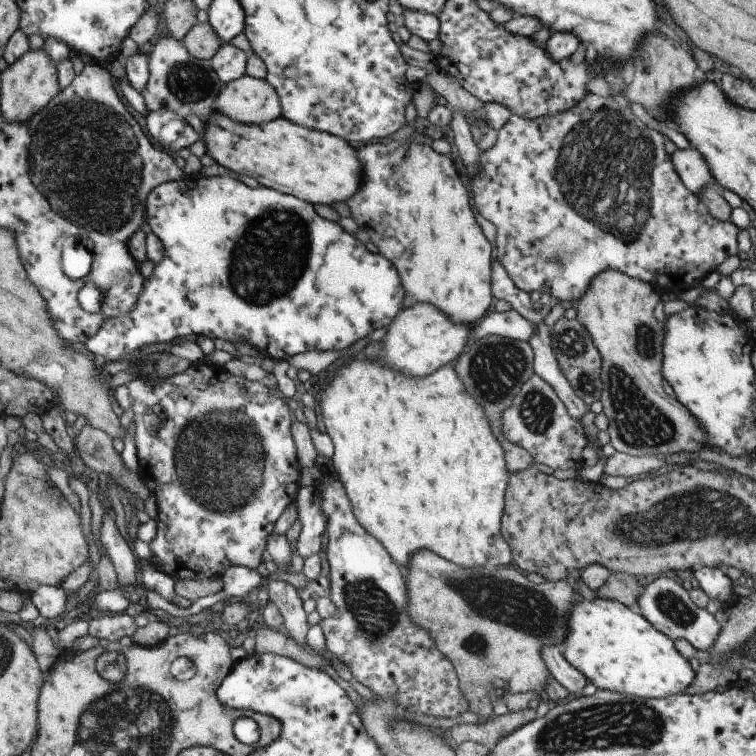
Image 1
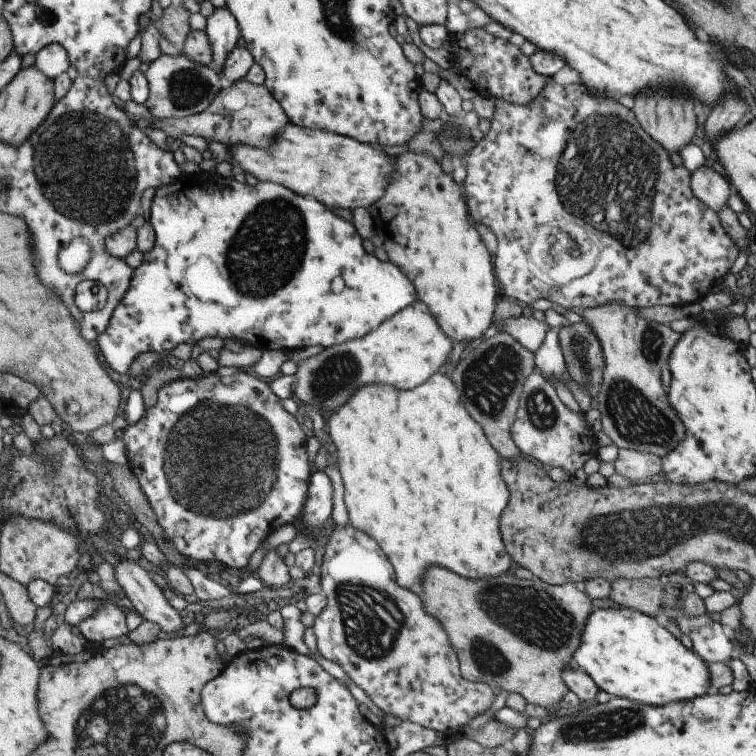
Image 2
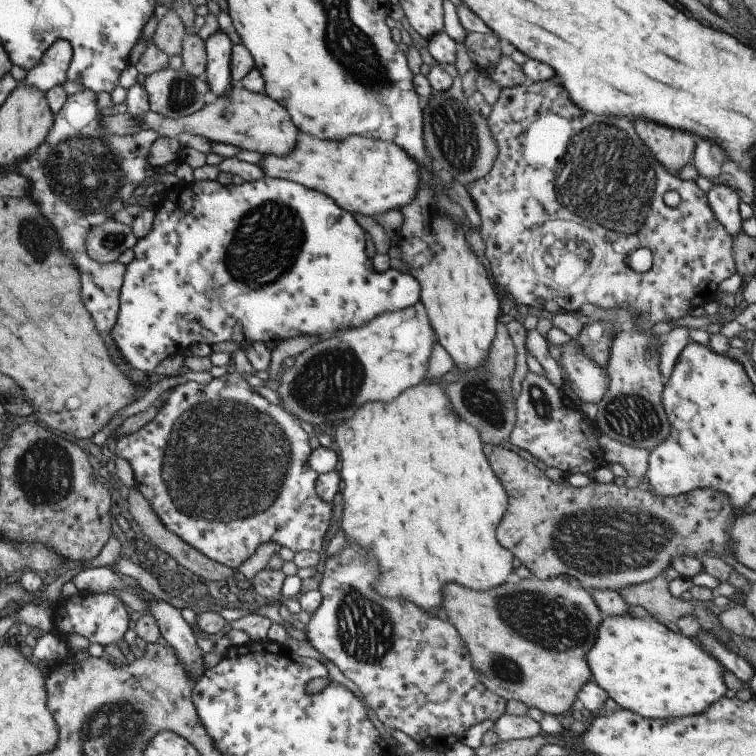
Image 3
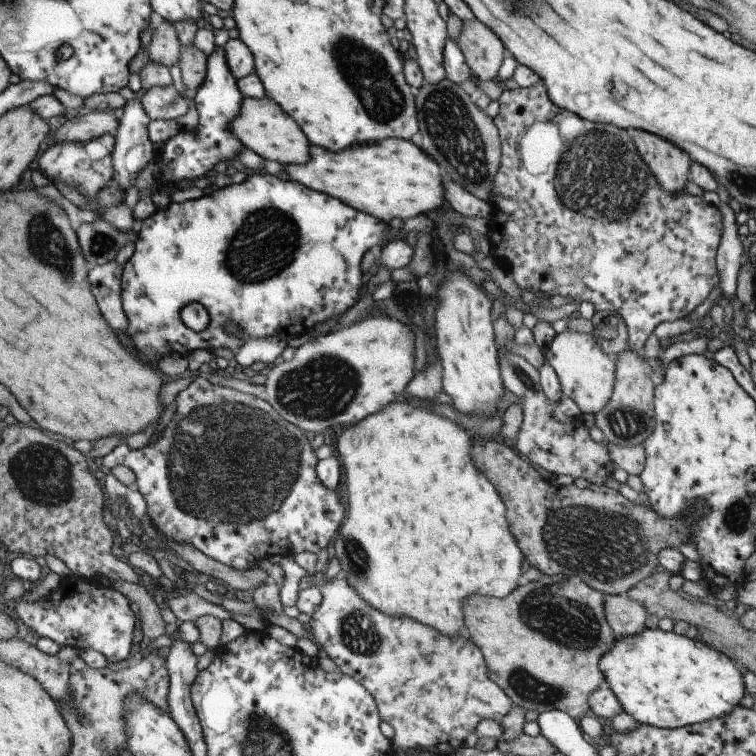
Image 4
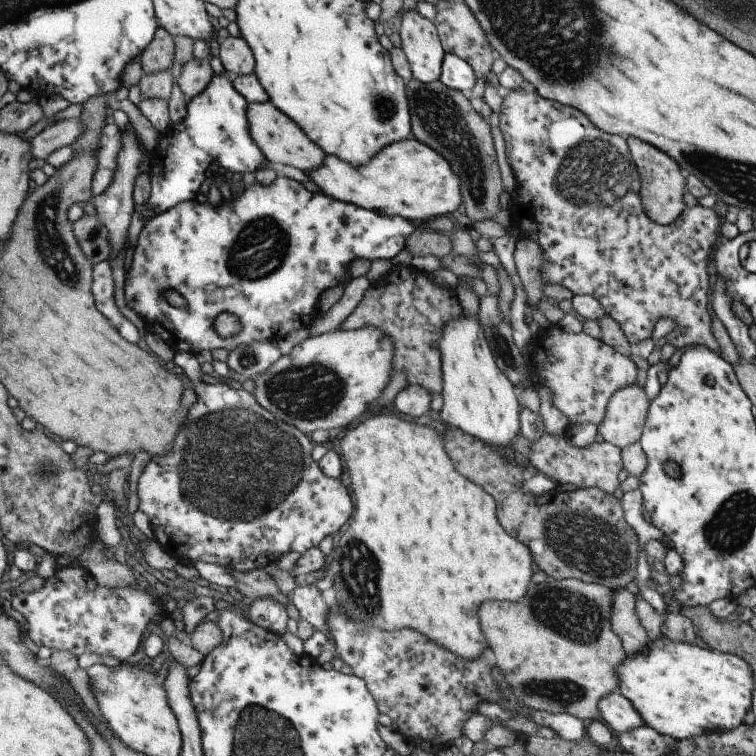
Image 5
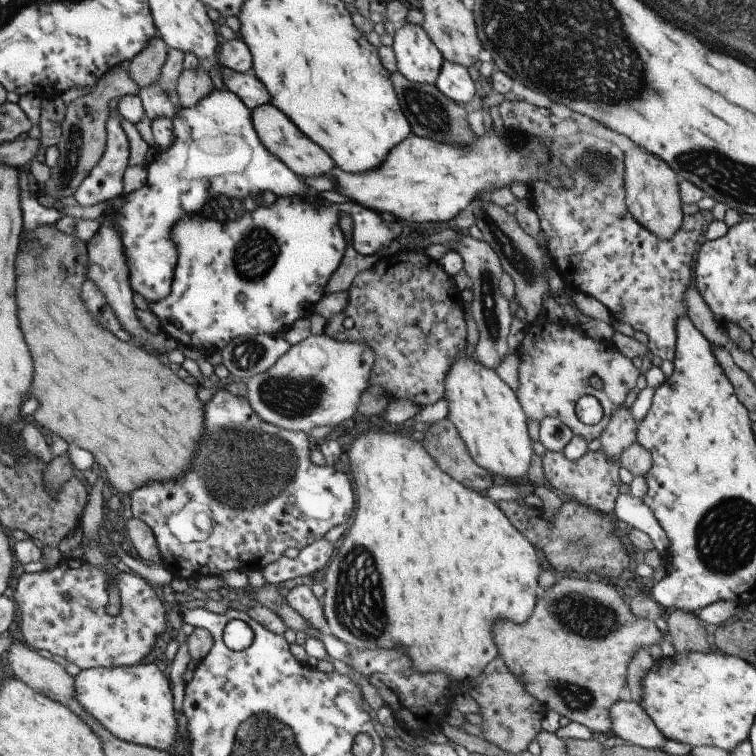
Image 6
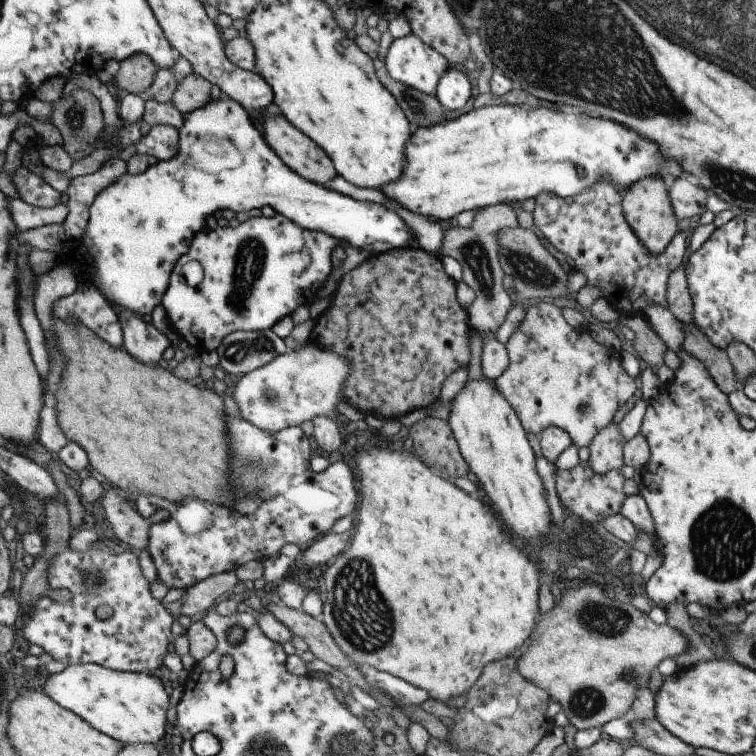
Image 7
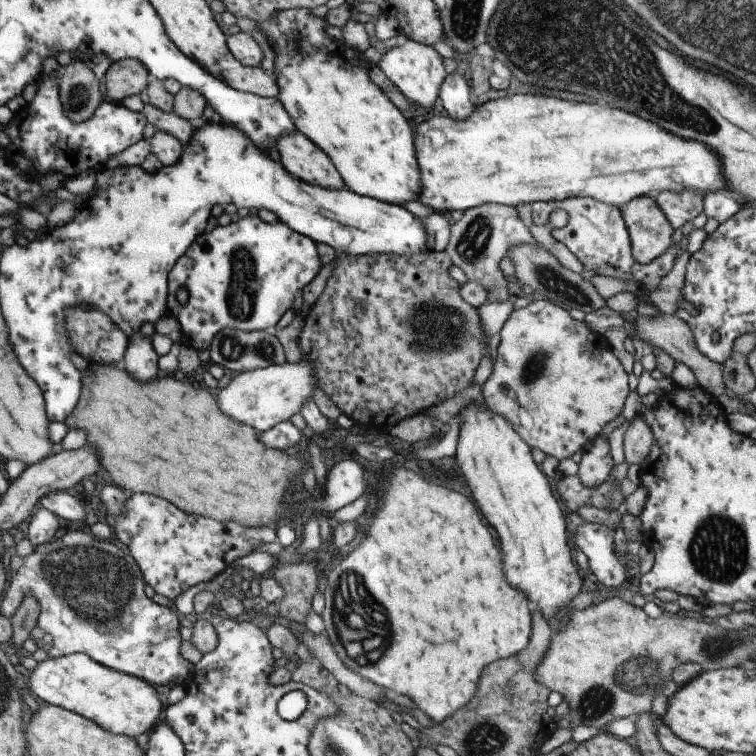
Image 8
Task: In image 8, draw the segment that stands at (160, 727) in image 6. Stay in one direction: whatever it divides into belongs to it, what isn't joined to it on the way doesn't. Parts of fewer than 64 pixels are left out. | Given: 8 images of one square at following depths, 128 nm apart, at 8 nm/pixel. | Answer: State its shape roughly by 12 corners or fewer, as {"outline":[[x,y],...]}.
{"outline":[[86,654],[26,673],[42,702],[136,740],[160,722],[156,687]]}

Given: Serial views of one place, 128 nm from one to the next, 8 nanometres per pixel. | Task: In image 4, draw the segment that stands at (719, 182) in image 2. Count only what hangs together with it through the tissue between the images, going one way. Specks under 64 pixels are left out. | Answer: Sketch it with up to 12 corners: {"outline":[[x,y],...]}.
{"outline":[[720,204],[723,232],[716,255],[720,290],[732,299],[747,240],[730,204]]}

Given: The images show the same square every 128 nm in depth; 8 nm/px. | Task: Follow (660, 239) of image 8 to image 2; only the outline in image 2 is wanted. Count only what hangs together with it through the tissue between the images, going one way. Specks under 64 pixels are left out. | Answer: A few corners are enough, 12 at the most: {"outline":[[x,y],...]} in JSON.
{"outline":[[642,92],[636,120],[666,150],[696,134],[692,100]]}

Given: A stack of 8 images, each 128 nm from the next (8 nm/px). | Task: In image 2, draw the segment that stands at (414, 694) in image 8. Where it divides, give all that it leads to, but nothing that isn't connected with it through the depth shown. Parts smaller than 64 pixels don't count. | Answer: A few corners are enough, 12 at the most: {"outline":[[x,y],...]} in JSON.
{"outline":[[448,370],[325,418],[401,588],[510,569],[498,452]]}

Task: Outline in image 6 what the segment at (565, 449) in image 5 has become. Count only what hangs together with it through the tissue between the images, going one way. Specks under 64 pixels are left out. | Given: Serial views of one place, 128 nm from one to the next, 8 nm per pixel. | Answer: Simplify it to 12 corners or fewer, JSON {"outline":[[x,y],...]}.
{"outline":[[546,450],[546,485],[613,516],[620,462],[601,450],[575,462]]}

